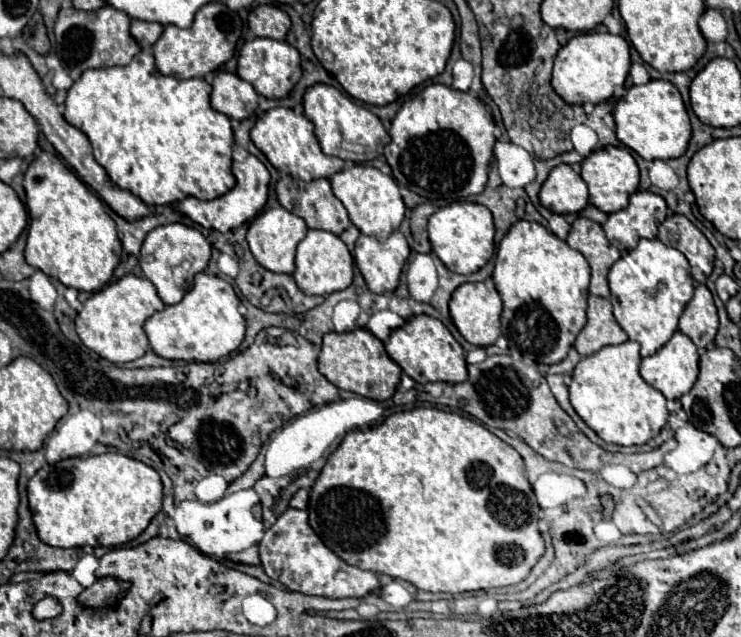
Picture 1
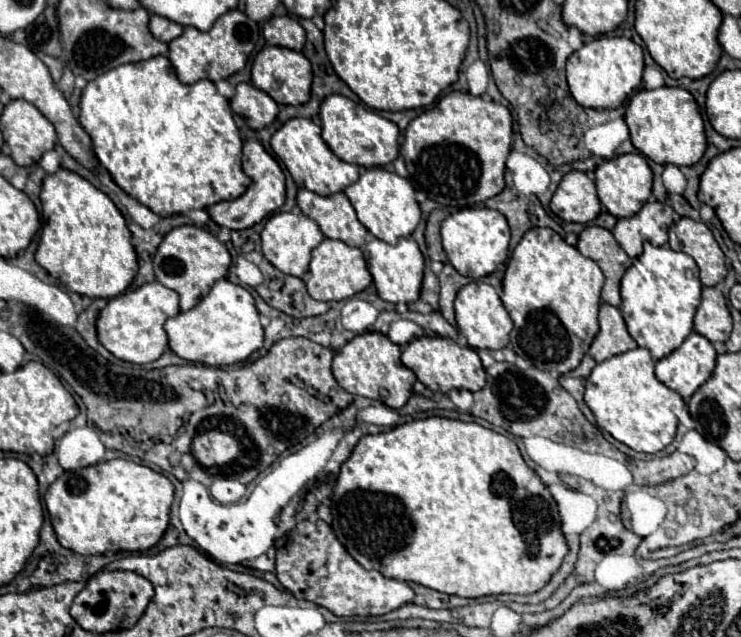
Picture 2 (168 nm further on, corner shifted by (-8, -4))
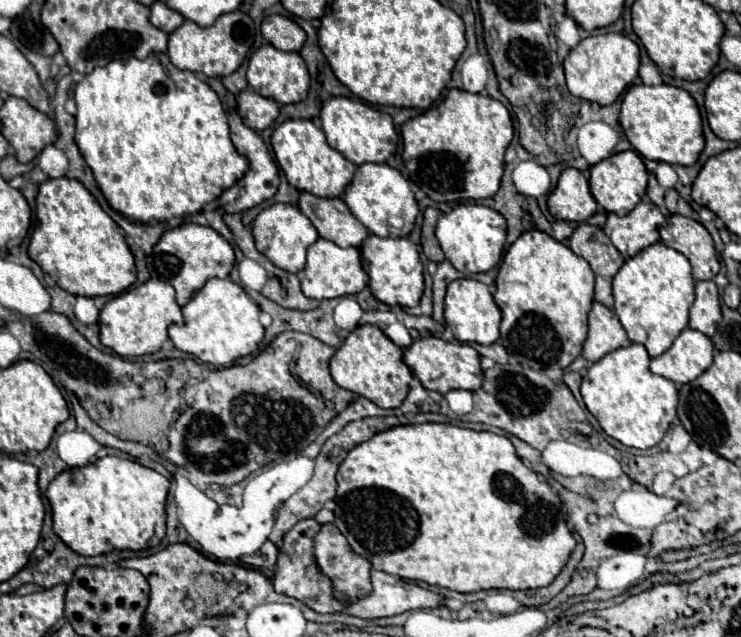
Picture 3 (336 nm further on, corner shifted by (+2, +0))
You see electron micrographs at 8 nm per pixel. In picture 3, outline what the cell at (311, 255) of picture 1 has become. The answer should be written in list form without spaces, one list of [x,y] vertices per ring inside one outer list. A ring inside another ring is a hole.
[[[318,239],[308,247],[306,267],[300,277],[302,277],[300,281],[302,293],[312,299],[334,299],[334,297],[354,295],[368,285],[368,275],[362,269],[362,261],[360,261],[360,249],[358,247],[342,249],[328,239]]]

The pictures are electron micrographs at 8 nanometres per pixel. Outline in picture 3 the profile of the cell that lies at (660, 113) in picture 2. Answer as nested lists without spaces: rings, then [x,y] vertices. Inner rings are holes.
[[[632,85],[622,99],[620,125],[632,149],[652,161],[694,165],[704,149],[700,109],[688,91],[674,85]]]

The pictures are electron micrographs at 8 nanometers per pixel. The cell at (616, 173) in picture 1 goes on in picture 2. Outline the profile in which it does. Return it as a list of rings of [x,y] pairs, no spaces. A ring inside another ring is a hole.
[[[640,153],[618,155],[614,159],[606,159],[596,167],[594,173],[596,173],[598,199],[614,217],[636,215],[652,193],[652,169],[648,167],[648,161]]]

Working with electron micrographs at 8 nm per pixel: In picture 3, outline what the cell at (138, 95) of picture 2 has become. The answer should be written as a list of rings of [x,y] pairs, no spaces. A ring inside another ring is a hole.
[[[150,53],[144,61],[132,57],[128,61],[112,61],[106,67],[96,67],[90,75],[86,75],[78,83],[78,97],[76,97],[76,89],[74,89],[74,101],[76,101],[76,143],[78,143],[78,149],[80,149],[82,157],[86,159],[86,163],[90,165],[90,169],[96,177],[102,193],[106,195],[110,207],[120,211],[130,221],[136,221],[136,223],[146,223],[150,219],[168,221],[172,217],[184,217],[184,215],[198,213],[202,209],[202,205],[218,199],[222,191],[226,191],[238,179],[242,179],[244,171],[248,169],[248,161],[242,155],[236,153],[236,149],[230,141],[228,119],[226,119],[226,113],[222,109],[222,103],[220,103],[218,95],[204,81],[200,81],[192,71],[176,69],[170,63],[166,53]]]

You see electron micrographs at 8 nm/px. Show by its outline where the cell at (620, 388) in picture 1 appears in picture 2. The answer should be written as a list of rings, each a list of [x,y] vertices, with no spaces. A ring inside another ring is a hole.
[[[642,347],[598,363],[586,379],[584,399],[594,413],[598,427],[630,449],[644,453],[658,453],[674,441],[678,427],[676,411],[686,407],[676,391],[656,379],[650,351]]]

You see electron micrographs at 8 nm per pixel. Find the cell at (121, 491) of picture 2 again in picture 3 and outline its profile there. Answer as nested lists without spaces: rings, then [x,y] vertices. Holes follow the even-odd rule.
[[[102,457],[84,467],[64,469],[56,475],[46,499],[52,507],[54,533],[76,553],[92,557],[110,549],[140,551],[156,547],[166,535],[166,495],[170,481],[132,459]]]

